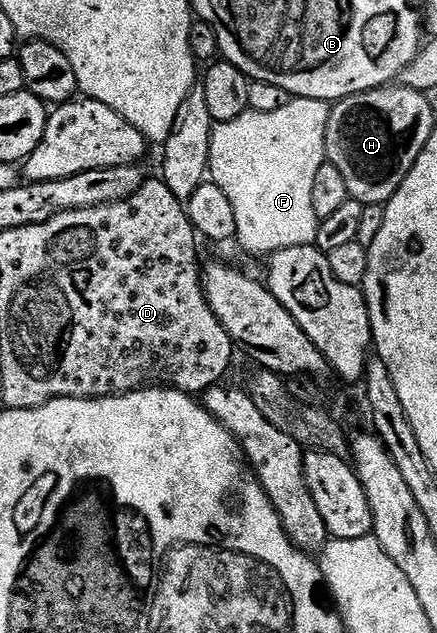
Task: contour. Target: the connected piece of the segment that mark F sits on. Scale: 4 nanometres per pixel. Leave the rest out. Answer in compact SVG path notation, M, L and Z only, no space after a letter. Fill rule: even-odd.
M310 97L305 99L298 99L295 103L288 103L278 109L272 111L254 111L255 109L248 109L244 114L232 122L228 122L223 126L227 139L232 142L228 144L218 155L215 154L211 160L210 179L211 182L220 187L222 191L231 199L232 209L235 210L236 217L236 235L235 242L246 251L256 253L262 251L265 247L269 249L277 249L279 247L292 247L295 245L310 245L318 238L318 229L320 220L316 209L312 205L312 185L316 185L316 177L320 173L320 169L327 162L326 157L326 124L320 118L314 119L324 109L321 102L315 101Z

